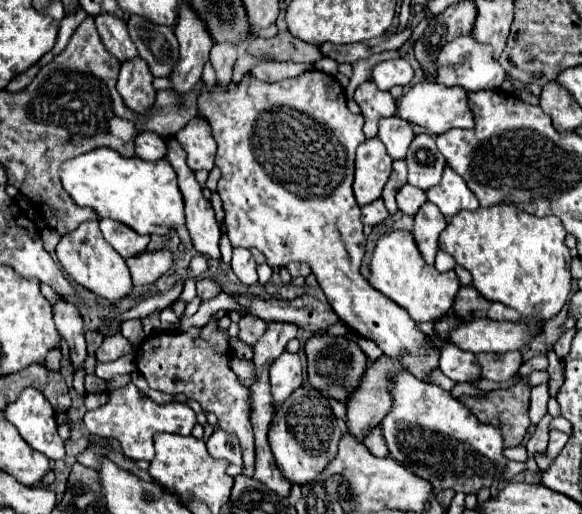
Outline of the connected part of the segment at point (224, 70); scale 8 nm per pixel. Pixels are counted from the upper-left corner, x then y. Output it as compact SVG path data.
M218 43L210 51L210 61L216 69L216 81L228 83L232 73L232 63L236 61L236 47L232 43Z

